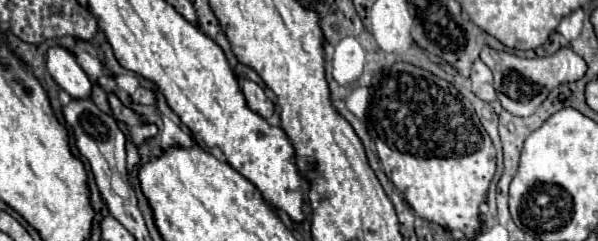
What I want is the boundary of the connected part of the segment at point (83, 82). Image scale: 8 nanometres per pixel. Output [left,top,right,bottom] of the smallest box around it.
[47,46,91,100]

